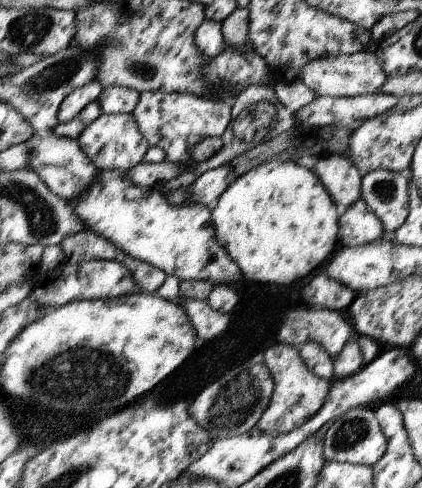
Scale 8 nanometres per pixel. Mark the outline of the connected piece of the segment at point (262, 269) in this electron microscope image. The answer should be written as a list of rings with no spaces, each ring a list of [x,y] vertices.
[[[270,160],[260,164],[245,174],[240,175],[232,182],[227,190],[221,194],[216,205],[211,210],[211,220],[216,232],[217,242],[227,251],[227,254],[235,261],[235,264],[241,269],[242,276],[252,281],[266,282],[269,284],[293,284],[295,280],[305,280],[312,277],[311,272],[315,272],[317,268],[329,258],[331,252],[335,250],[335,244],[339,242],[338,230],[340,223],[340,209],[331,198],[325,185],[319,180],[319,177],[313,170],[309,170],[306,166],[301,166],[295,160],[276,161]]]

